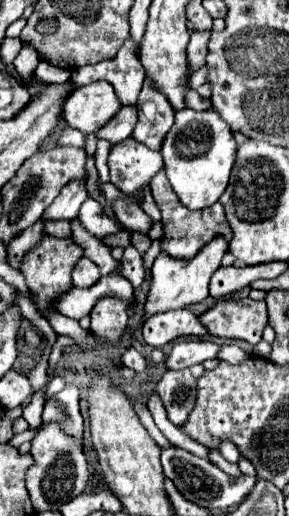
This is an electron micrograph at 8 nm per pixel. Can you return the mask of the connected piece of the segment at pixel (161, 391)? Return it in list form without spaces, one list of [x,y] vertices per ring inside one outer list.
[[[200,364],[182,370],[166,370],[156,384],[156,392],[164,402],[168,418],[176,426],[180,426],[180,422],[188,416],[188,410],[192,410],[192,386],[196,384],[200,372],[204,372]]]

